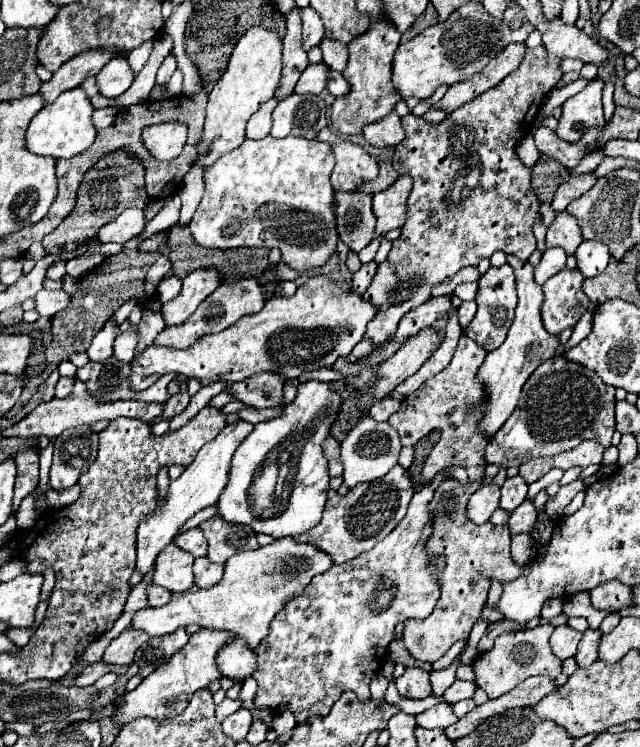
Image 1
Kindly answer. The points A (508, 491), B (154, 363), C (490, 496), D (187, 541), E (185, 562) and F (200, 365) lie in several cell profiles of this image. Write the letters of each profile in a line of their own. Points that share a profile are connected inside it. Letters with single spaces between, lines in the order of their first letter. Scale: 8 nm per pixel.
A
B F
C
D
E

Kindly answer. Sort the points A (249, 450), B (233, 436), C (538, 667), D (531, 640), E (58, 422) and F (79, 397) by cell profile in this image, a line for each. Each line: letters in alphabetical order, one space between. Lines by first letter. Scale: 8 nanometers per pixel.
A
B
C D
E F

